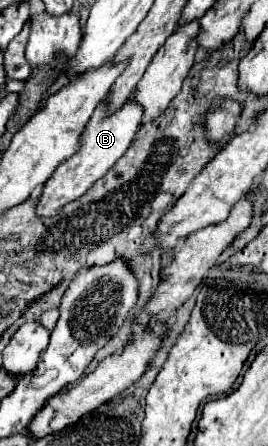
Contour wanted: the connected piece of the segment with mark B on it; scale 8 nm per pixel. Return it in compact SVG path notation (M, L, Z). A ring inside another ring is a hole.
M128 101L114 115L106 115L104 103L100 103L94 111L94 115L90 117L88 125L84 127L84 133L80 135L80 149L68 161L64 161L54 171L54 175L44 183L36 213L40 217L54 217L64 205L82 197L100 177L104 177L106 171L114 167L114 163L128 151L130 143L134 141L134 137L140 129L142 113L144 111L136 101Z

